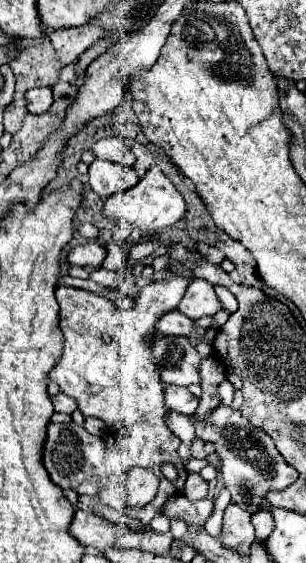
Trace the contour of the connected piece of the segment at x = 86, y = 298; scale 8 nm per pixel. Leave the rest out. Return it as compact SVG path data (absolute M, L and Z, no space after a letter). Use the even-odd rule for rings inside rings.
M180 273L154 281L140 289L130 311L120 311L110 299L84 289L56 289L60 329L64 333L64 353L58 365L50 371L50 379L78 403L78 411L84 417L100 417L108 425L116 439L114 457L122 469L146 467L160 479L158 493L150 505L140 509L126 507L128 517L138 519L142 525L148 525L150 519L160 513L168 497L182 493L182 483L186 479L186 469L178 457L180 439L166 427L164 417L168 409L162 405L162 379L158 377L158 365L152 359L152 343L146 339L156 333L154 321L158 321L162 313L178 307L188 283L190 279ZM102 335L110 335L110 341L106 343ZM164 461L176 465L180 473L176 483L170 483L160 473L160 465Z

